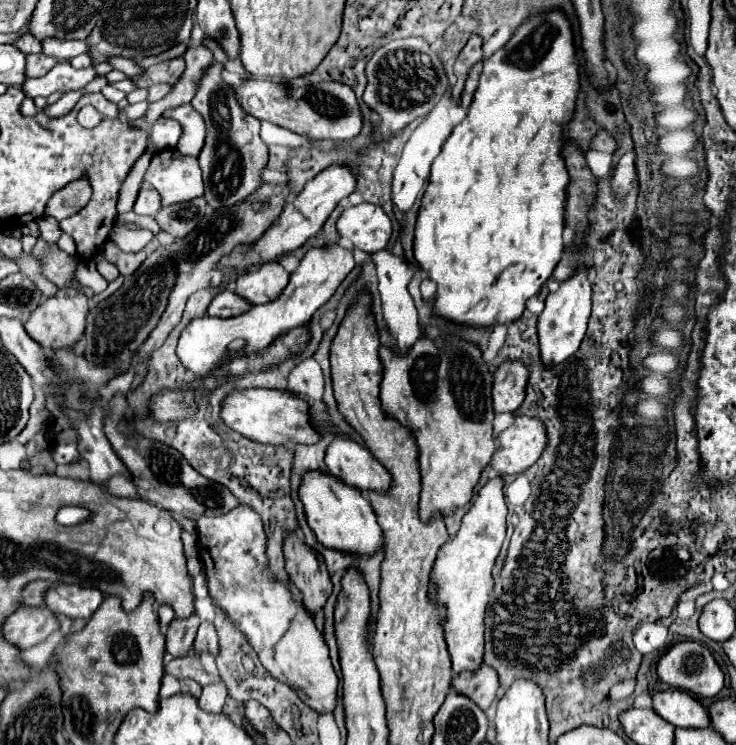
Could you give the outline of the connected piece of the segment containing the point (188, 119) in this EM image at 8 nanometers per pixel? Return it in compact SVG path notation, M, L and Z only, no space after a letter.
M180 105L180 107L166 109L164 115L176 119L182 125L182 137L178 139L176 149L182 155L198 155L206 139L206 125L204 125L202 115L192 105Z

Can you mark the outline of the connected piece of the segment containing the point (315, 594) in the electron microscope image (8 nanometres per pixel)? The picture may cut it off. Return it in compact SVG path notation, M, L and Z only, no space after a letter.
M296 531L284 537L284 559L286 573L292 585L302 593L304 607L310 613L322 609L332 593L332 581L326 571L326 565L306 543L298 539Z

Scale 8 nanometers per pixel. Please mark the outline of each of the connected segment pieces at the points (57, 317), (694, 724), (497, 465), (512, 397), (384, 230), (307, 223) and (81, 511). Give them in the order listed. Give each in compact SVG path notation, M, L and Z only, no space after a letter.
M64 287L64 289L58 289L58 293L54 297L44 299L32 311L32 315L24 321L24 327L26 327L28 335L32 339L36 339L42 347L60 349L60 347L78 343L78 339L86 327L86 313L88 313L88 297L84 295L84 291L74 289L74 287Z
M662 691L652 695L652 709L672 723L674 727L684 729L702 729L708 727L708 713L706 709L690 697L686 691Z
M514 417L514 423L498 435L500 447L494 451L490 467L504 475L524 473L546 447L546 431L538 419Z
M520 361L502 363L494 373L494 387L492 387L494 411L514 413L524 401L526 381L528 381L528 369Z
M360 203L348 207L340 215L336 229L338 235L348 239L356 249L372 255L386 247L392 233L392 223L382 207L372 203Z
M334 163L332 167L324 169L320 175L316 175L314 179L310 179L298 195L294 195L294 197L288 199L288 203L286 203L286 207L284 207L284 211L282 211L282 215L280 215L278 227L270 227L270 229L252 245L252 249L248 249L248 251L236 247L236 251L232 251L230 257L224 257L224 259L222 259L220 267L222 267L222 269L230 267L230 269L234 269L234 271L238 271L238 269L248 269L248 271L250 271L254 265L262 265L262 263L274 261L274 257L278 257L278 255L282 255L282 253L286 253L286 251L292 251L292 249L304 245L310 237L314 237L314 235L322 229L324 221L330 217L330 213L334 211L334 207L336 207L342 199L346 199L346 197L354 191L354 187L356 187L354 169L348 167L348 165L338 165L338 163Z
M64 505L60 507L60 511L56 513L56 521L60 525L78 525L78 523L84 523L90 519L90 511L86 507L74 507L74 505Z

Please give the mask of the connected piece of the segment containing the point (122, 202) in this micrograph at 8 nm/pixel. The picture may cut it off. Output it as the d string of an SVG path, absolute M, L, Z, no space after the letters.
M144 151L140 155L140 159L134 163L134 167L130 169L128 177L124 179L124 183L120 187L120 197L118 197L118 213L132 211L132 205L136 201L136 195L138 195L138 189L140 189L140 183L144 179L144 173L148 169L150 159L152 159L152 153Z

